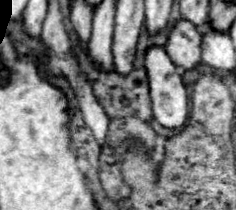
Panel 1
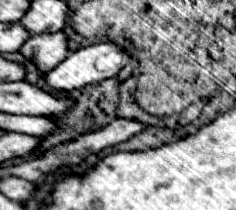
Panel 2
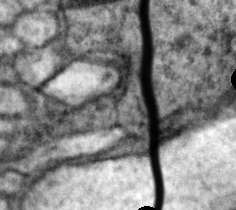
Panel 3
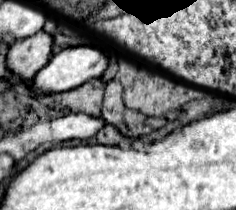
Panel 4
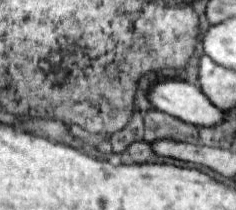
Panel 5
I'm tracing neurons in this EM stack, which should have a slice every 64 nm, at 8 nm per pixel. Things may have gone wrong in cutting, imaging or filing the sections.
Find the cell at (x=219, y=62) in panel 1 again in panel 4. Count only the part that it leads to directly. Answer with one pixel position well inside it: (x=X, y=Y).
(x=15, y=20)

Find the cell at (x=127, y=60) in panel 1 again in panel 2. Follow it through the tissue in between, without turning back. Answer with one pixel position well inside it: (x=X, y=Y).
(x=21, y=98)

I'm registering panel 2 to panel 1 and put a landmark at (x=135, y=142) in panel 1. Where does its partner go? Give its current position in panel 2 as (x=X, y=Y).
(x=154, y=87)

